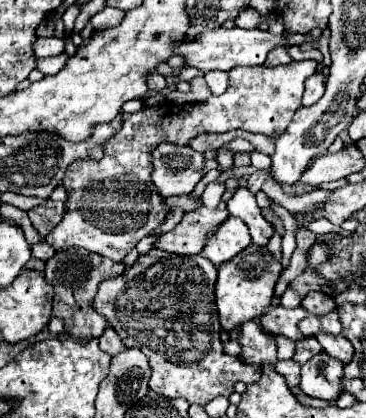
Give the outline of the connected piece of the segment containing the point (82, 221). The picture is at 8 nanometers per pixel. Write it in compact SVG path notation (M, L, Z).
M301 60L301 62L289 62L283 66L267 68L267 66L251 66L251 68L231 68L229 72L229 88L221 96L209 96L207 102L199 104L163 104L159 108L143 108L135 114L123 114L123 126L121 130L107 142L105 156L101 160L75 160L71 168L67 168L63 176L63 186L69 190L67 200L67 212L63 220L45 236L45 242L51 244L55 250L63 250L69 246L81 246L89 252L97 252L101 256L107 256L115 262L121 262L131 248L143 238L149 236L167 216L167 208L163 208L163 198L155 192L155 186L151 184L151 152L157 148L159 142L173 142L179 146L185 146L195 134L199 132L229 132L229 130L247 130L253 134L265 134L265 136L281 136L287 130L287 124L291 122L291 116L301 106L303 98L303 80L315 72L317 62L315 60Z

